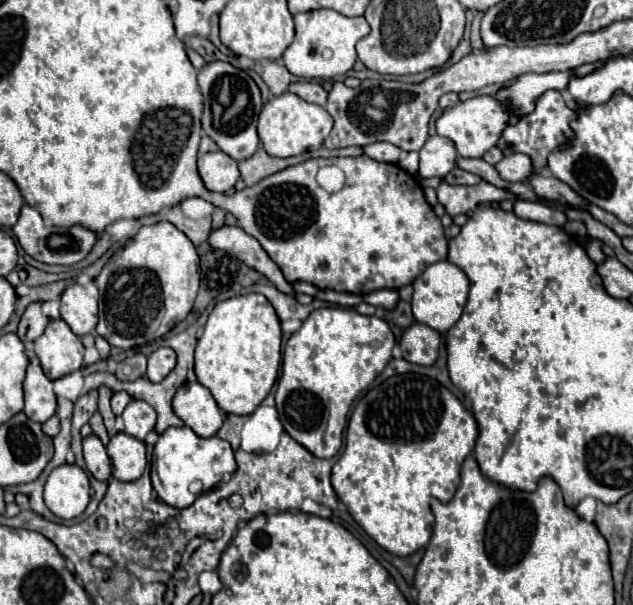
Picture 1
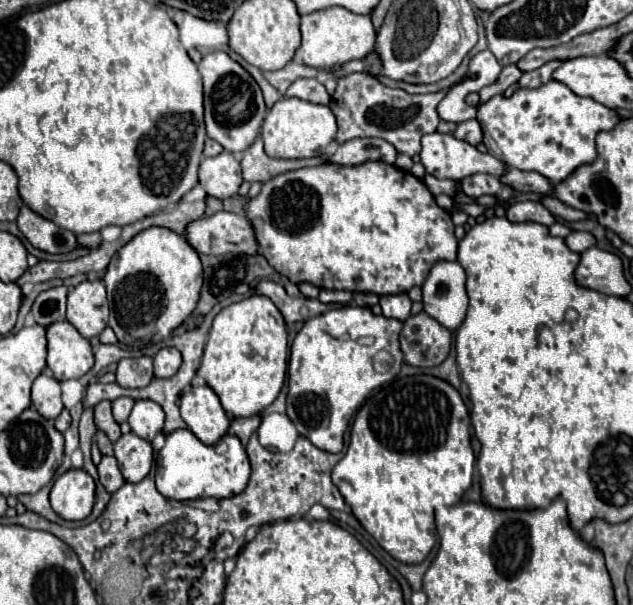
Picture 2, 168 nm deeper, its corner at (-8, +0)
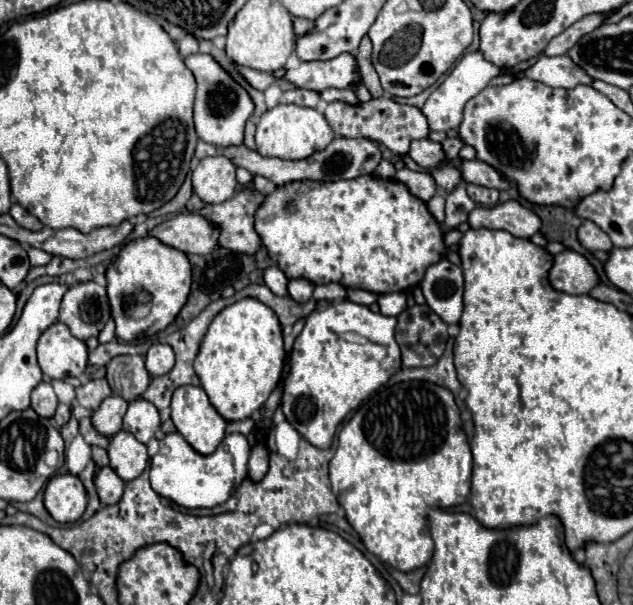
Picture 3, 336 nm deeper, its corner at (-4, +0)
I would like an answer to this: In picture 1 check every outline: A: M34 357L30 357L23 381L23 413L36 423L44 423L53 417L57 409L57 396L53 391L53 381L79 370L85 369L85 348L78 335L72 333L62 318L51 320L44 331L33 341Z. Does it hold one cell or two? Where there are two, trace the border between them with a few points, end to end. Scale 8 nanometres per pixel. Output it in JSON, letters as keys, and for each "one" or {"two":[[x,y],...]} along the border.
{"A":{"two":[[34,357],[38,360],[43,372],[52,381]]}}

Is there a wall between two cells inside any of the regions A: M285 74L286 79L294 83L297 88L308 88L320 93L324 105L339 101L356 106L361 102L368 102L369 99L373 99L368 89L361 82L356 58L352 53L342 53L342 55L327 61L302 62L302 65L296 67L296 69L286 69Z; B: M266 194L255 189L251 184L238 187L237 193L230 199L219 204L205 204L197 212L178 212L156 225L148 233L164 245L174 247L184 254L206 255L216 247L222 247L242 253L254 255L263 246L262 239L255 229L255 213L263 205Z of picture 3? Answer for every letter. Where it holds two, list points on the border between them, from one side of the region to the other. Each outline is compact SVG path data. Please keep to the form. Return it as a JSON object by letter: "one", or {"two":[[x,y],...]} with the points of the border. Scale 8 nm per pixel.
{"A":{"two":[[319,92],[324,88],[332,86],[349,88],[360,102]]},"B":{"two":[[196,214],[201,214],[218,229],[216,242],[218,246]]}}

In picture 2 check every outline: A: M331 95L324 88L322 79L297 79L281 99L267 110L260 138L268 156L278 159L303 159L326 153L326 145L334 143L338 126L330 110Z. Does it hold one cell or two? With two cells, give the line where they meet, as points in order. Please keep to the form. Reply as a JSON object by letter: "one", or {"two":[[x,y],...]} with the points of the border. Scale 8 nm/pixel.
{"A":{"two":[[285,96],[295,96],[310,102],[328,105]]}}

